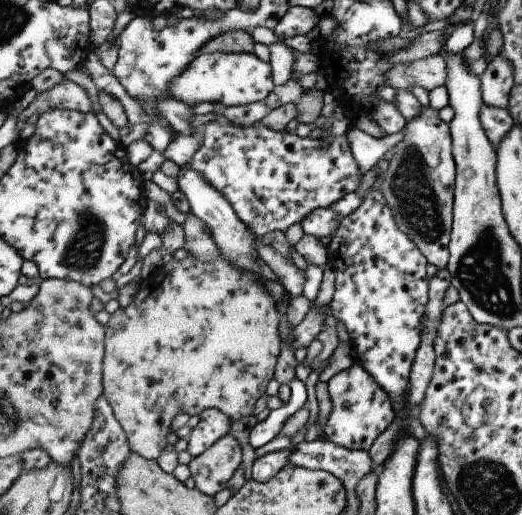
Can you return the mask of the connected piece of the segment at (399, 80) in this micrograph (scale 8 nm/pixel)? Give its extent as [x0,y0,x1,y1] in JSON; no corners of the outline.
[385,54,447,91]

